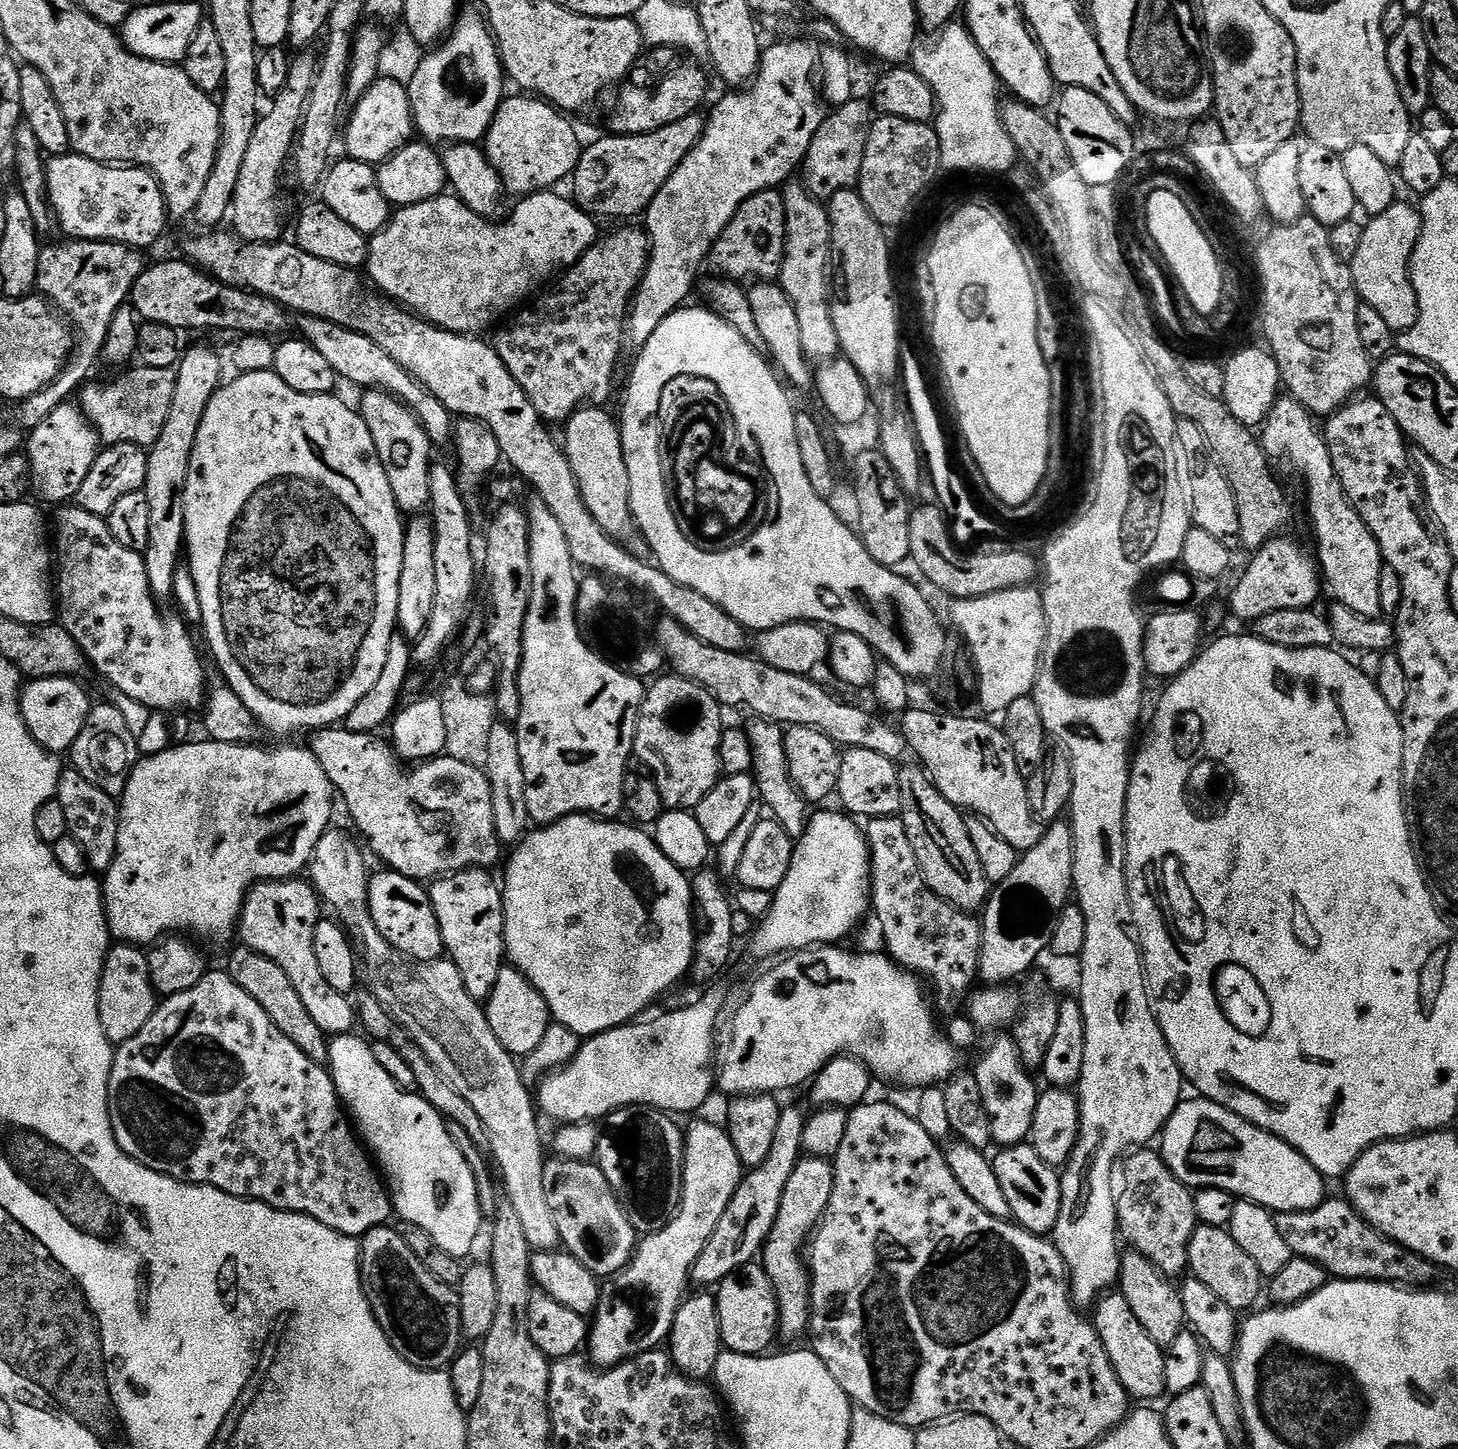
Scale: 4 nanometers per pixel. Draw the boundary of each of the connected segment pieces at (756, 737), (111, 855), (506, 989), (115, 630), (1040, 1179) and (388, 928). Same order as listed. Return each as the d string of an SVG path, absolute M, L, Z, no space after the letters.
M756 718L751 722L753 724L747 725L746 731L750 738L750 746L754 750L752 766L759 799L762 801L763 807L770 813L771 819L778 821L782 830L786 830L786 834L798 838L808 825L810 804L792 780L790 766L786 762L785 729L781 725L775 724L773 720Z
M74 770L61 771L54 798L66 814L68 835L75 838L82 850L86 850L89 869L96 874L106 873L114 862L118 846L120 809L117 801L110 794L98 790L94 782L86 782L86 778Z
M505 966L498 974L498 982L494 982L494 990L486 1001L486 1011L490 1030L496 1032L502 1046L517 1058L525 1058L536 1050L544 1040L549 1025L553 1023L546 998L542 998L540 991L511 966Z
M60 506L55 512L54 572L58 577L58 623L74 642L78 642L89 665L93 669L96 667L126 699L157 713L171 713L171 708L199 709L210 691L204 660L188 633L189 625L179 615L167 620L160 613L161 605L153 596L146 578L143 555L116 540L114 534L110 534L105 517L90 514L79 506Z
M1031 1143L1009 1144L999 1151L997 1156L991 1157L992 1169L998 1178L998 1186L1002 1186L1002 1194L1006 1194L1006 1202L1010 1202L1012 1220L1027 1232L1047 1237L1055 1229L1062 1206L1061 1173L1042 1162Z
M380 870L371 877L368 882L368 913L372 916L372 921L376 929L404 956L409 956L411 960L438 960L445 955L444 939L442 930L438 926L438 914L434 914L434 906L429 889L421 881L411 880L402 874L391 870Z

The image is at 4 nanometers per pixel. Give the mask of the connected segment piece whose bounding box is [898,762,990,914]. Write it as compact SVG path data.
M905 763L898 774L898 786L902 790L898 816L904 821L926 886L961 912L979 913L988 902L990 885L982 862L978 862L978 850L974 850L974 842L970 842L965 813L941 794L923 764L911 763Z

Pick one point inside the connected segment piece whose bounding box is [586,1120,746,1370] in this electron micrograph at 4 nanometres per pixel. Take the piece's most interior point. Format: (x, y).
(635, 1314)

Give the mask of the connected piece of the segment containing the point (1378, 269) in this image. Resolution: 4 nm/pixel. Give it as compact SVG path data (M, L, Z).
M1403 202L1392 204L1388 210L1382 210L1382 214L1371 217L1364 224L1362 243L1358 246L1358 254L1350 262L1352 280L1356 284L1356 295L1363 303L1374 306L1378 314L1396 332L1401 333L1410 330L1414 322L1418 322L1418 294L1414 294L1412 285L1412 255L1418 246L1418 238L1422 234L1422 222L1419 207Z

